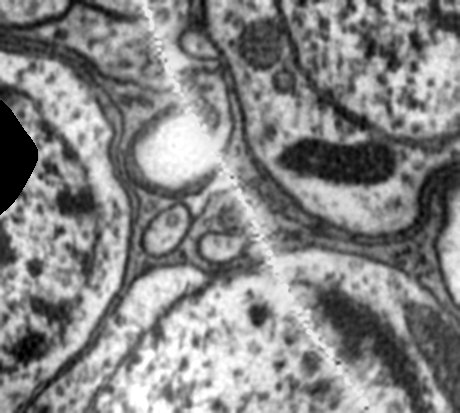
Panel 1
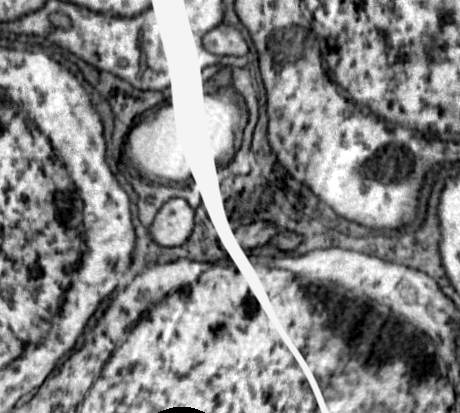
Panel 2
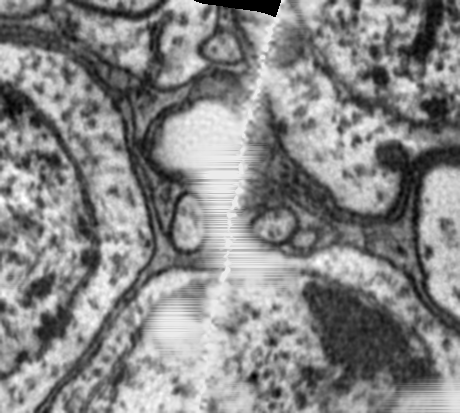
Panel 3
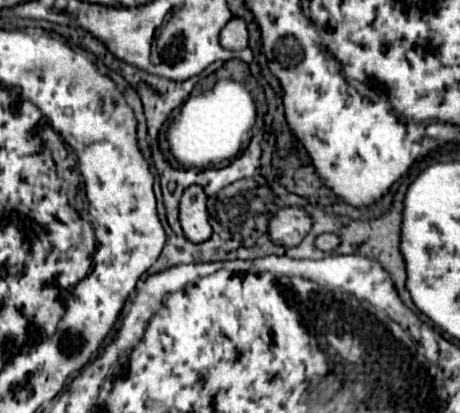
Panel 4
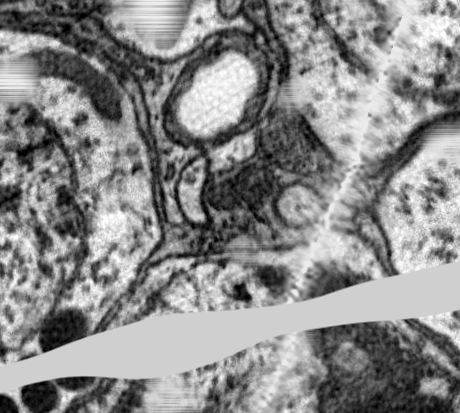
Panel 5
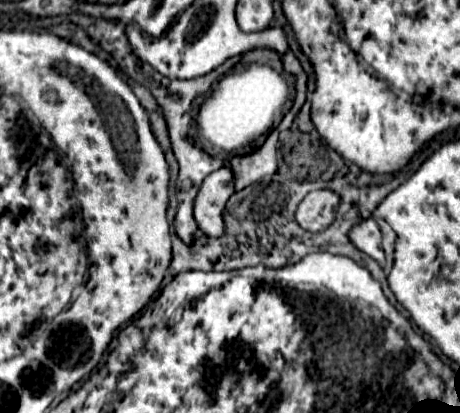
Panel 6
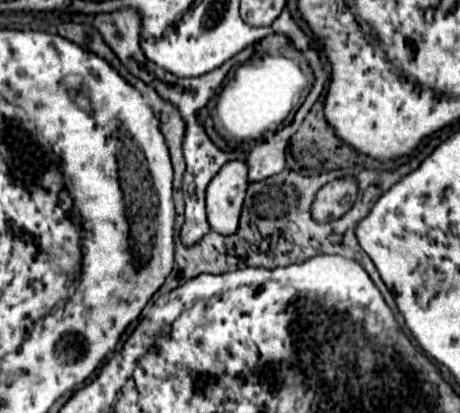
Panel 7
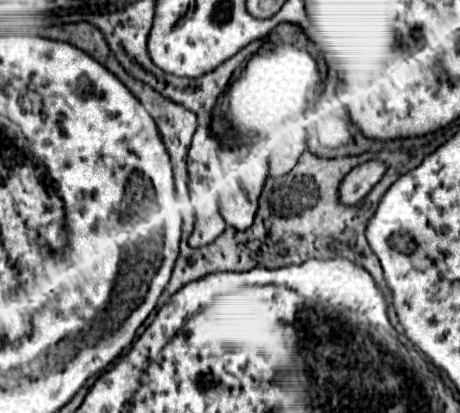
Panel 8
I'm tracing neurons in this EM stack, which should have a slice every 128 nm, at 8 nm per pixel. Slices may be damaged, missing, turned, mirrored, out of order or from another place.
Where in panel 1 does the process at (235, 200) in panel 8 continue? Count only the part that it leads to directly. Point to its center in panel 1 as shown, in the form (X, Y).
(165, 232)

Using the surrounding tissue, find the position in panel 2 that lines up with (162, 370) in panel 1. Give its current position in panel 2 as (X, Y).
(149, 367)

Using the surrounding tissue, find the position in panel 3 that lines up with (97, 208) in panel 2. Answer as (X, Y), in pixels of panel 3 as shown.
(108, 209)

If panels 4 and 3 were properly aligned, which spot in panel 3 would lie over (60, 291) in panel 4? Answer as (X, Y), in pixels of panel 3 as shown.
(59, 297)

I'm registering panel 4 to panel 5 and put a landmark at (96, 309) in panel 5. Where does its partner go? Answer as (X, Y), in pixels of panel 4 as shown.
(104, 322)

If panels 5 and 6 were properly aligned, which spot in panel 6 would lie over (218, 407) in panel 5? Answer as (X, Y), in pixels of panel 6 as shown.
(212, 377)

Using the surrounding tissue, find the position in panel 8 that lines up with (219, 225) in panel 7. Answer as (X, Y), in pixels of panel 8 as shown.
(224, 222)

